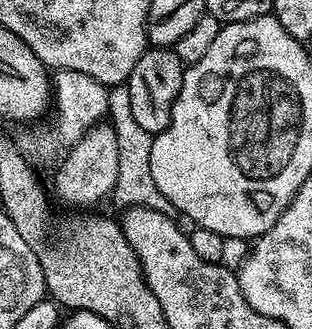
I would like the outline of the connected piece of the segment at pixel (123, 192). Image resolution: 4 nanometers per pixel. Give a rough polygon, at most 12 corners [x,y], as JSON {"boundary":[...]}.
{"boundary":[[127,85],[108,90],[118,137],[112,201],[168,217],[176,209],[150,171],[154,136],[139,127]]}

